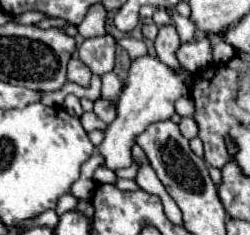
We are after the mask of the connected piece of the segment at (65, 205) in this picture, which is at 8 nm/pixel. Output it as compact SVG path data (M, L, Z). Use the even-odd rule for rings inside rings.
M63 195L61 199L59 199L59 203L57 203L57 207L55 207L55 211L59 213L59 215L63 215L65 211L71 211L71 209L75 209L77 207L77 199L73 197L73 195Z

